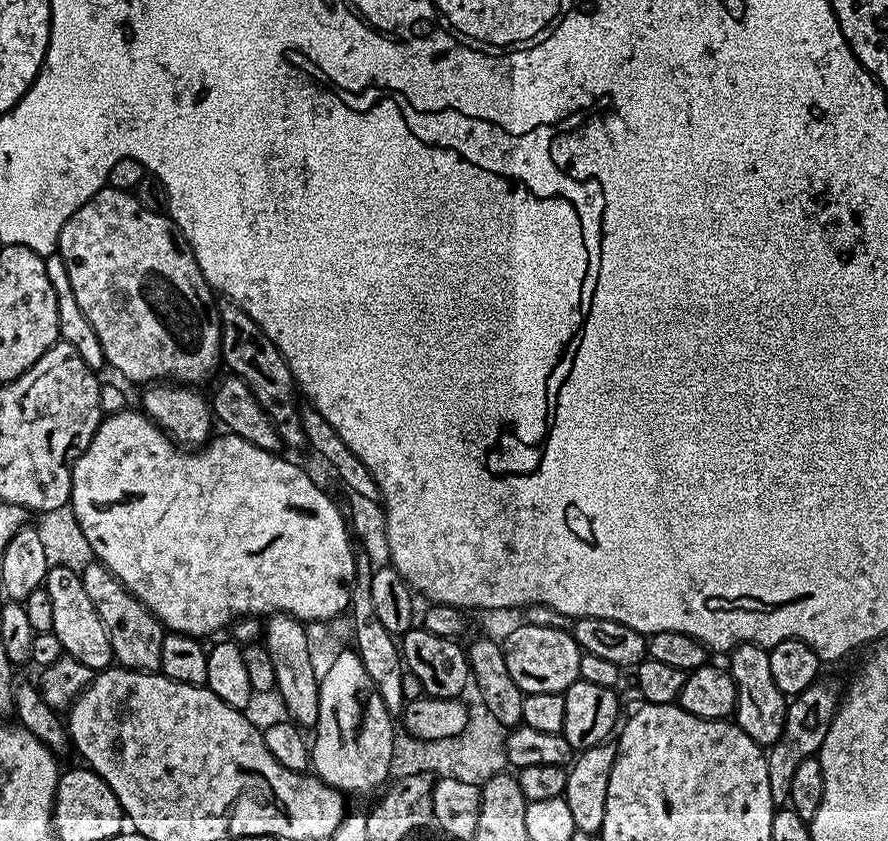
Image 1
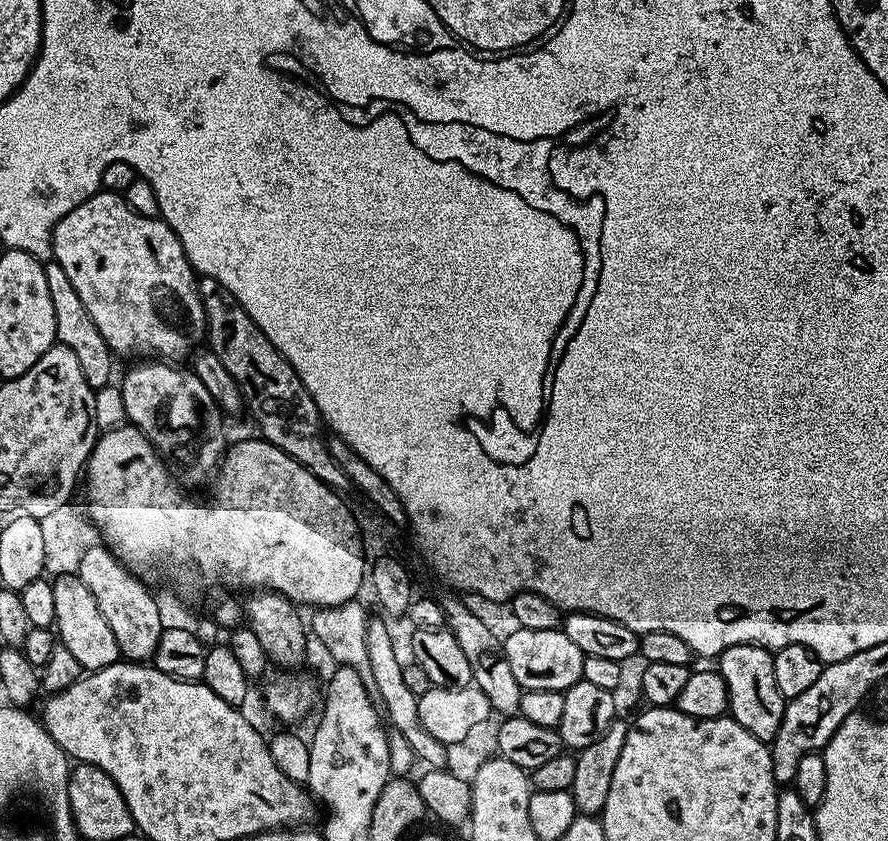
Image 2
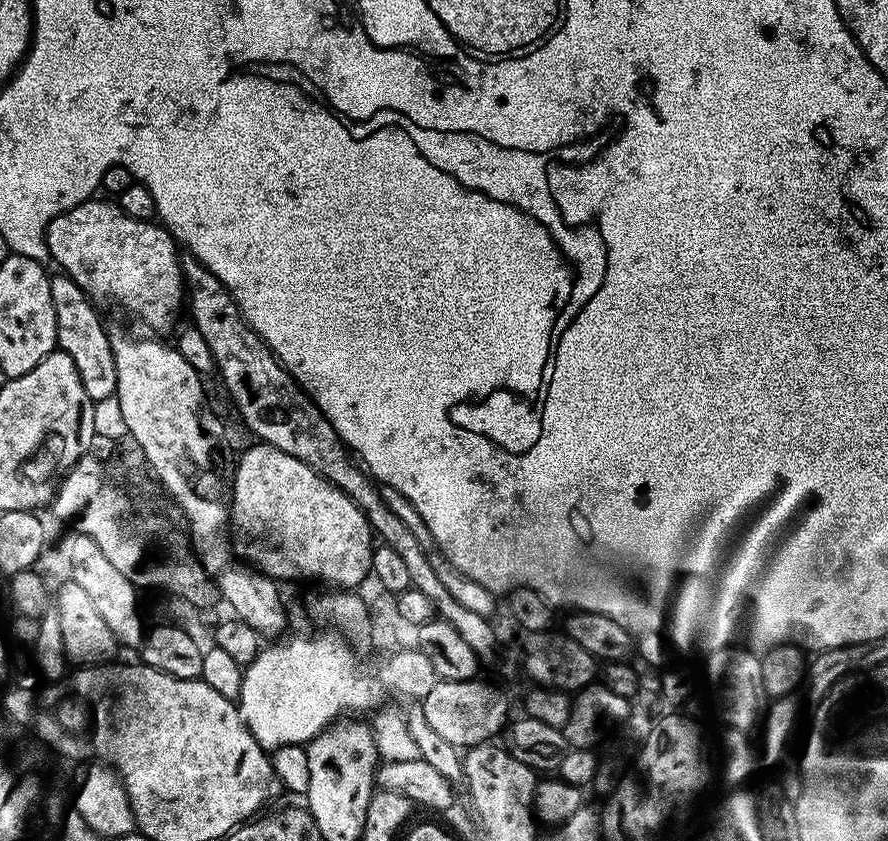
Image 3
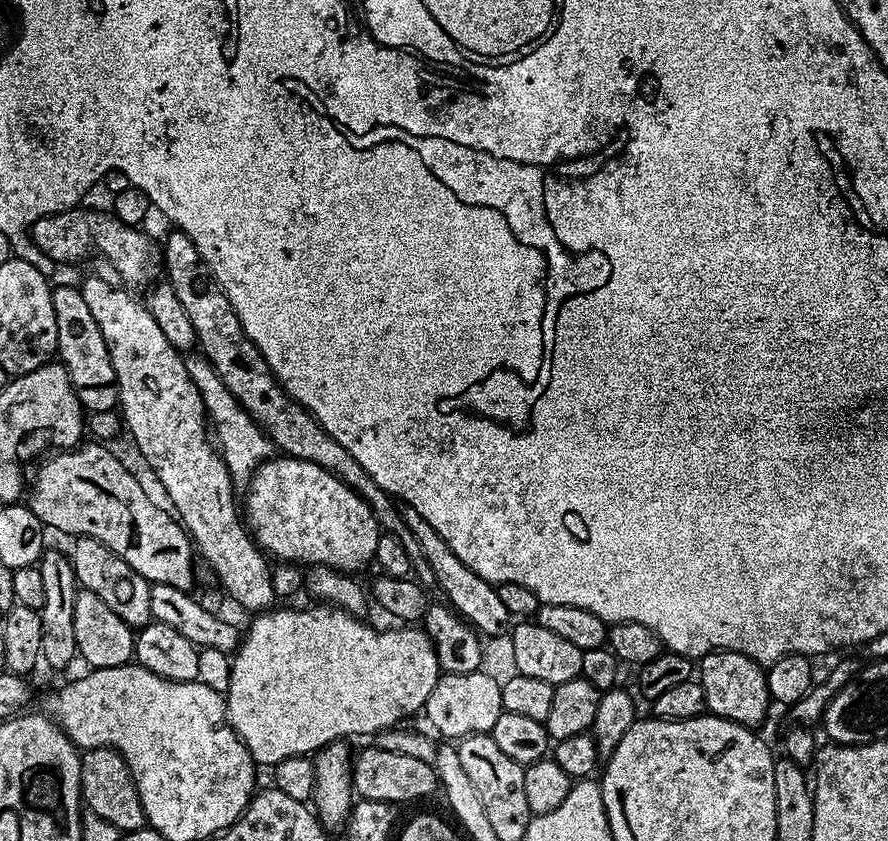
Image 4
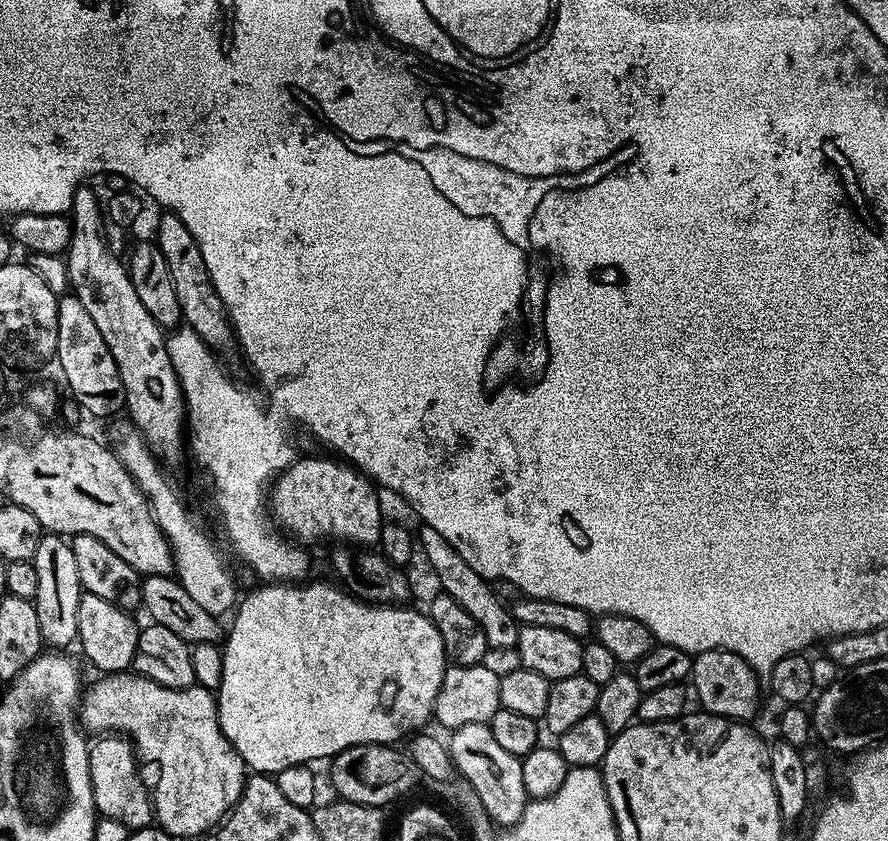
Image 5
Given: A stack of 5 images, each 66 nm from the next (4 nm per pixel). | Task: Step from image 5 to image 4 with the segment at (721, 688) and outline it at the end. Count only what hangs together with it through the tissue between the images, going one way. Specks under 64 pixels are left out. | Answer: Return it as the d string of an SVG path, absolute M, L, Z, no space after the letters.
M708 652L698 660L698 679L704 691L704 706L711 715L755 729L768 716L768 677L765 669L741 652Z

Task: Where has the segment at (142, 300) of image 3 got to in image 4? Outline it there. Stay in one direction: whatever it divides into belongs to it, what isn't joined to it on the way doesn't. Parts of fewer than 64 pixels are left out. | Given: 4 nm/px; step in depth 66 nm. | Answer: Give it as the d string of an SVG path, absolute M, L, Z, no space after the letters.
M77 206L71 208L69 212L59 212L58 214L50 214L46 218L38 218L38 222L34 222L30 229L30 237L36 243L35 251L39 255L48 255L57 265L72 264L75 260L80 260L87 254L91 248L97 248L106 259L112 263L112 268L121 276L123 283L128 286L132 284L147 285L153 279L152 271L158 268L158 248L152 245L152 240L146 233L142 232L139 227L132 227L123 224L119 217L115 214L107 214L104 212L83 212L83 207Z

